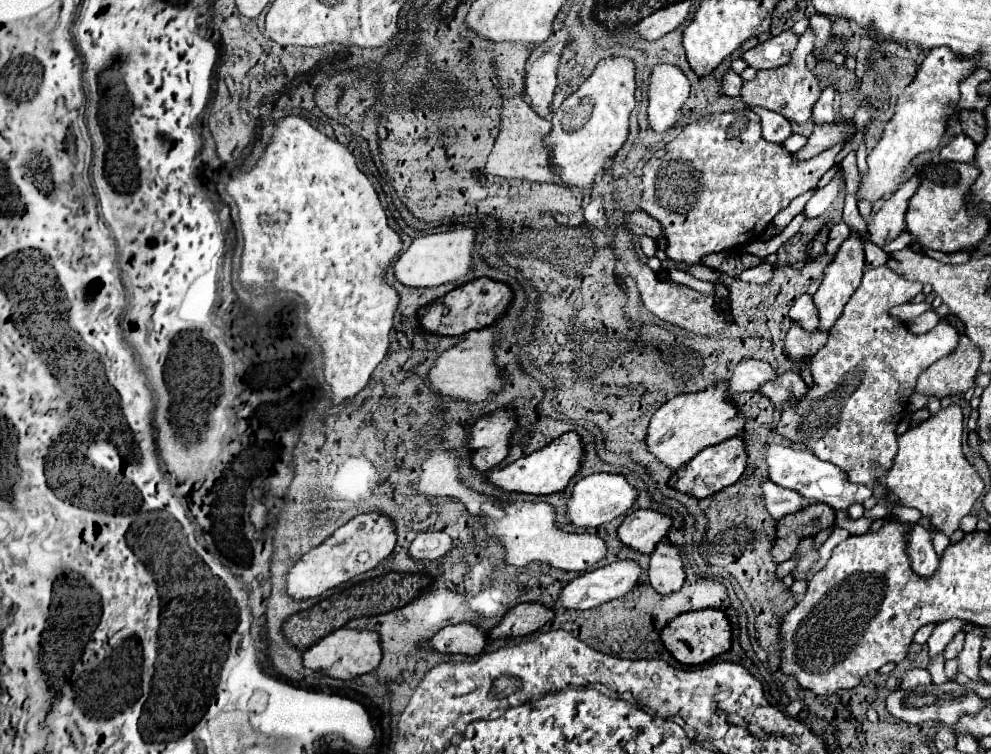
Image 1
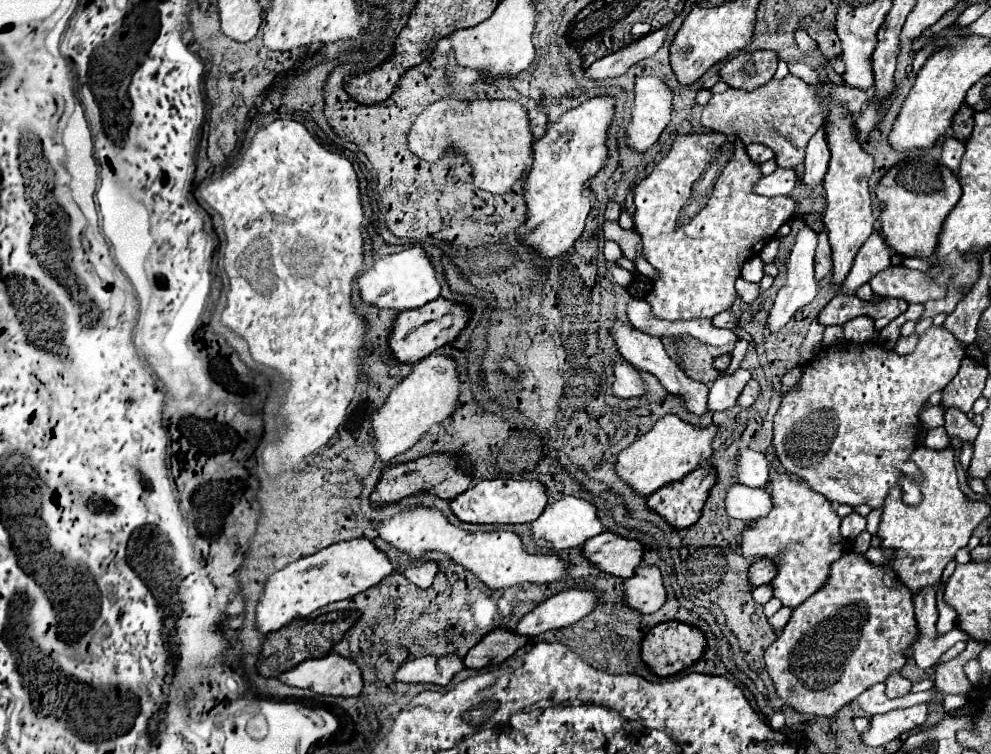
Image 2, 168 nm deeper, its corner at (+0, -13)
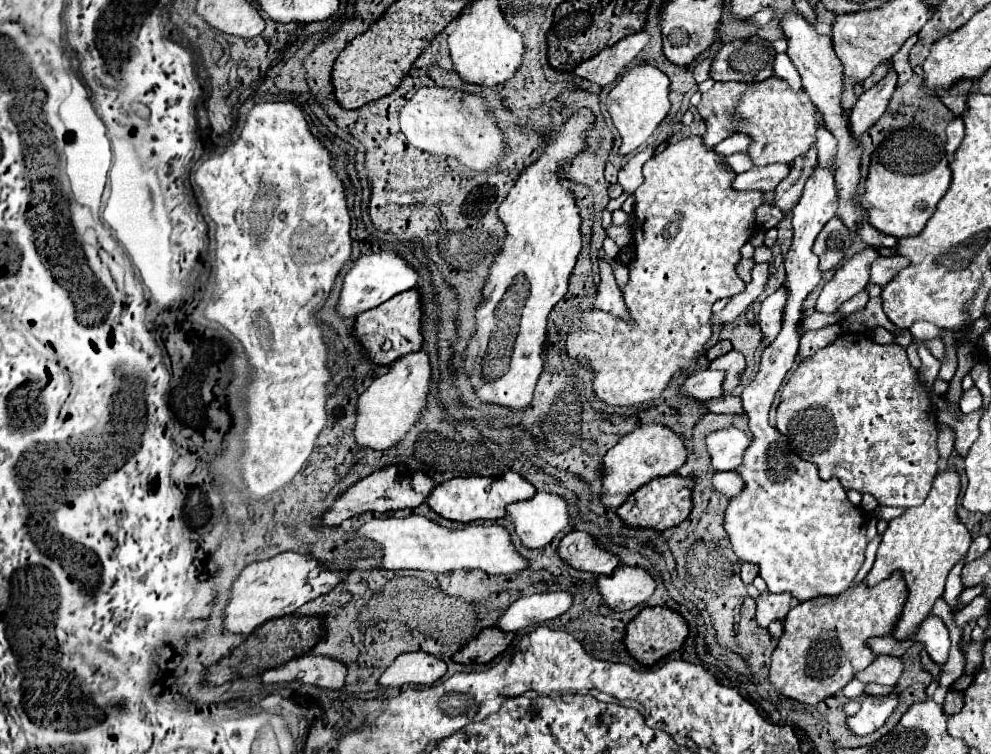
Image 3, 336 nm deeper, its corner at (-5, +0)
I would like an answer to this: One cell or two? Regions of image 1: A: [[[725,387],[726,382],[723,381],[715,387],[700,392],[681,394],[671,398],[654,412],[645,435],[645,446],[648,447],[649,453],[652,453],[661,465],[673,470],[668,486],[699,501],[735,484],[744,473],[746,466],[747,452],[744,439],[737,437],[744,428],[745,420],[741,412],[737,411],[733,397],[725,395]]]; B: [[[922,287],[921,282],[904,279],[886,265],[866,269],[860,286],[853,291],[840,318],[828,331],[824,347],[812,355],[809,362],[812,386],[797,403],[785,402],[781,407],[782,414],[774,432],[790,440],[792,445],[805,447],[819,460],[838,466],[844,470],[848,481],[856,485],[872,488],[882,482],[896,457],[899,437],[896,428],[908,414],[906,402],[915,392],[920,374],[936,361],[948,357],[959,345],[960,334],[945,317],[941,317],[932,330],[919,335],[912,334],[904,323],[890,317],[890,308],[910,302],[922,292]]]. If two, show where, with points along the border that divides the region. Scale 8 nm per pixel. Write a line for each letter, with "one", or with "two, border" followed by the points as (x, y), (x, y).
A: two, border (736, 436), (734, 435), (704, 447), (673, 471)
B: one

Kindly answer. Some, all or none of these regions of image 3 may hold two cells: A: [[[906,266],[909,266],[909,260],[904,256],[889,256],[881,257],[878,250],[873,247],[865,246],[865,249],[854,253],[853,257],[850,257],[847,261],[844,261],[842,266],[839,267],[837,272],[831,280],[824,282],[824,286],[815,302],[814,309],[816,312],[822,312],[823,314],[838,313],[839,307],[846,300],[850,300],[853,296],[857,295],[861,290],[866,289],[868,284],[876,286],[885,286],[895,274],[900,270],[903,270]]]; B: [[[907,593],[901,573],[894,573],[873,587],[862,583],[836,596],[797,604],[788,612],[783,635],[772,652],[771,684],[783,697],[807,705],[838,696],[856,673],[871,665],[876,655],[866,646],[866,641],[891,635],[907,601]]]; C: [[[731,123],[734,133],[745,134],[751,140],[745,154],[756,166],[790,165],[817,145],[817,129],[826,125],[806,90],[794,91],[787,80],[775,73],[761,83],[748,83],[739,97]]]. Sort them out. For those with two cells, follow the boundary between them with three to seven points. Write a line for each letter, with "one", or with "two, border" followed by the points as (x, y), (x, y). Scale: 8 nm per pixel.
A: two, border (880, 256), (869, 265), (868, 283)
B: one
C: one

